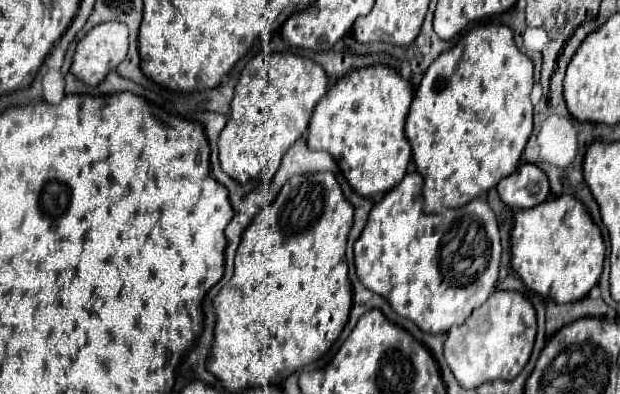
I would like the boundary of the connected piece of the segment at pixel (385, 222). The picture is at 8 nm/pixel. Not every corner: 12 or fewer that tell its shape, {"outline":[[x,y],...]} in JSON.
{"outline":[[410,173],[354,243],[360,283],[424,333],[496,287],[484,199],[424,213]]}

